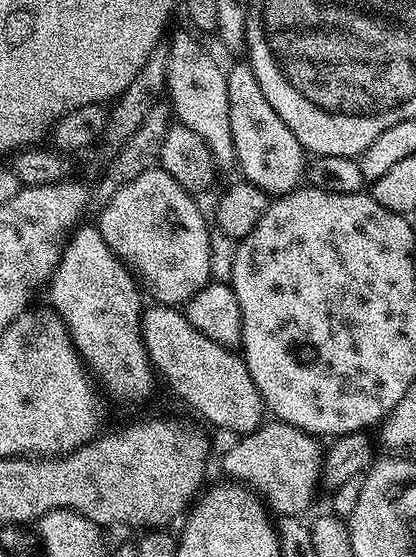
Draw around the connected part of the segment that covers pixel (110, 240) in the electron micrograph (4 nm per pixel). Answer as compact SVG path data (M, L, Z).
M156 167L137 175L133 183L125 183L102 206L97 220L107 246L131 270L146 296L161 305L186 306L213 277L211 233L198 203L191 197L173 175Z

